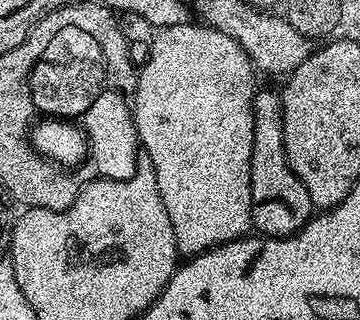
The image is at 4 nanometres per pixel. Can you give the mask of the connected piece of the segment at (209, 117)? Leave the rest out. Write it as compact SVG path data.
M193 21L160 28L153 36L147 54L149 60L142 67L140 64L136 78L141 85L137 99L137 137L140 146L151 157L159 197L163 197L163 209L167 209L167 217L171 217L171 229L175 229L178 256L202 255L213 247L246 238L253 227L253 62L234 39Z

